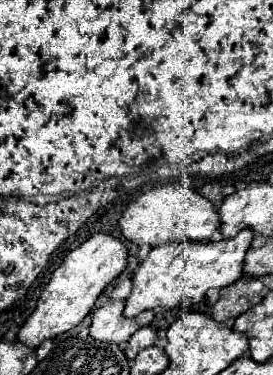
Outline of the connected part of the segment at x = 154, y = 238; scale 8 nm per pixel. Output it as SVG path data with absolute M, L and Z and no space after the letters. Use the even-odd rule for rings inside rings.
M174 183L144 191L136 201L132 201L120 219L120 229L124 239L138 245L148 243L152 247L158 247L166 241L214 241L220 239L220 217L214 203L210 203L198 191L184 183Z

